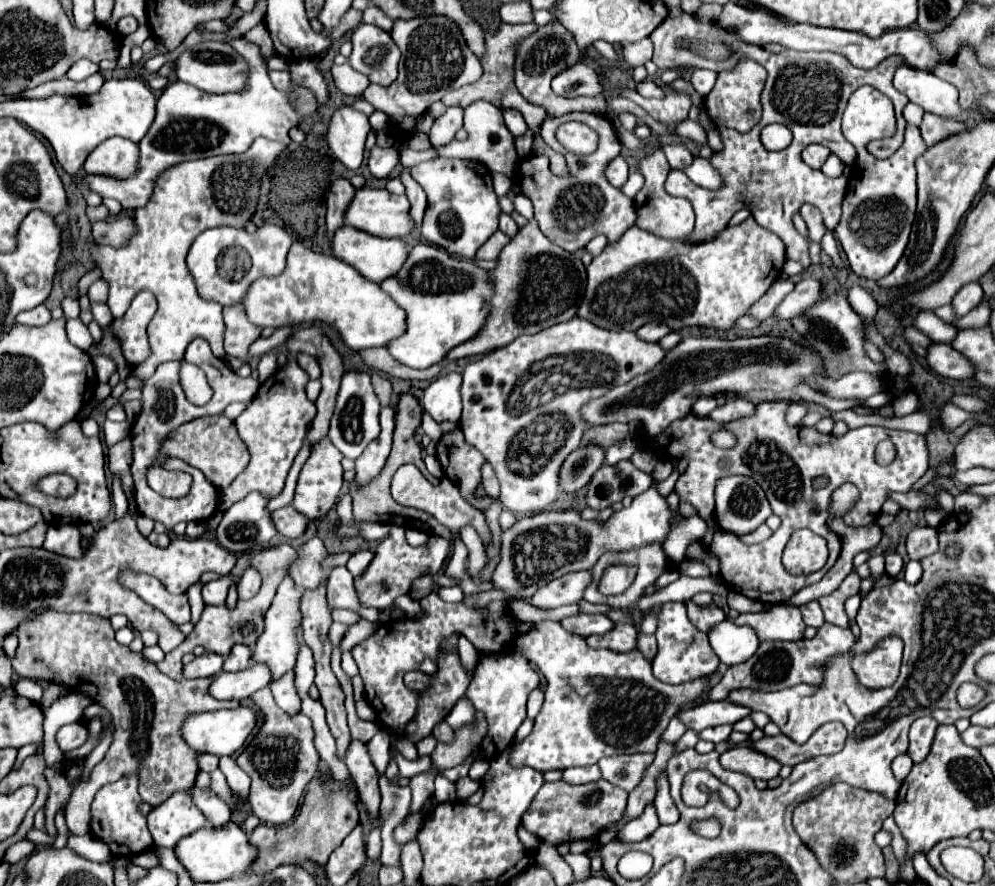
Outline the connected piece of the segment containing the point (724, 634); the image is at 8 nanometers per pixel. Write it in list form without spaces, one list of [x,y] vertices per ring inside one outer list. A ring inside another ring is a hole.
[[[723,620],[711,630],[709,642],[719,660],[727,666],[735,666],[751,658],[761,644],[753,628],[735,626],[731,620]]]

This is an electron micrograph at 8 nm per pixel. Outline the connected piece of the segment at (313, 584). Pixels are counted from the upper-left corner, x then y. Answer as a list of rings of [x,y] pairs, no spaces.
[[[311,538],[299,548],[299,560],[291,564],[289,572],[295,576],[295,584],[303,590],[315,590],[321,582],[327,582],[329,572],[321,568],[321,562],[327,558],[327,550],[319,538]]]

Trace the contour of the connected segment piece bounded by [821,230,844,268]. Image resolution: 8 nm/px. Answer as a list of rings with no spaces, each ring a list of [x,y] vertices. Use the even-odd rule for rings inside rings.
[[[829,230],[829,232],[825,232],[825,236],[823,236],[823,242],[821,242],[821,248],[831,256],[833,264],[837,268],[842,268],[844,263],[839,255],[839,250],[837,250],[837,242],[835,242],[835,238],[833,238],[833,232]]]

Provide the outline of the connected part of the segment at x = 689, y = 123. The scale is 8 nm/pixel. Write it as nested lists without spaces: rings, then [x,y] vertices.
[[[683,120],[681,124],[677,124],[677,132],[679,132],[679,136],[693,138],[699,146],[707,146],[705,130],[697,122],[693,122],[693,120]]]

